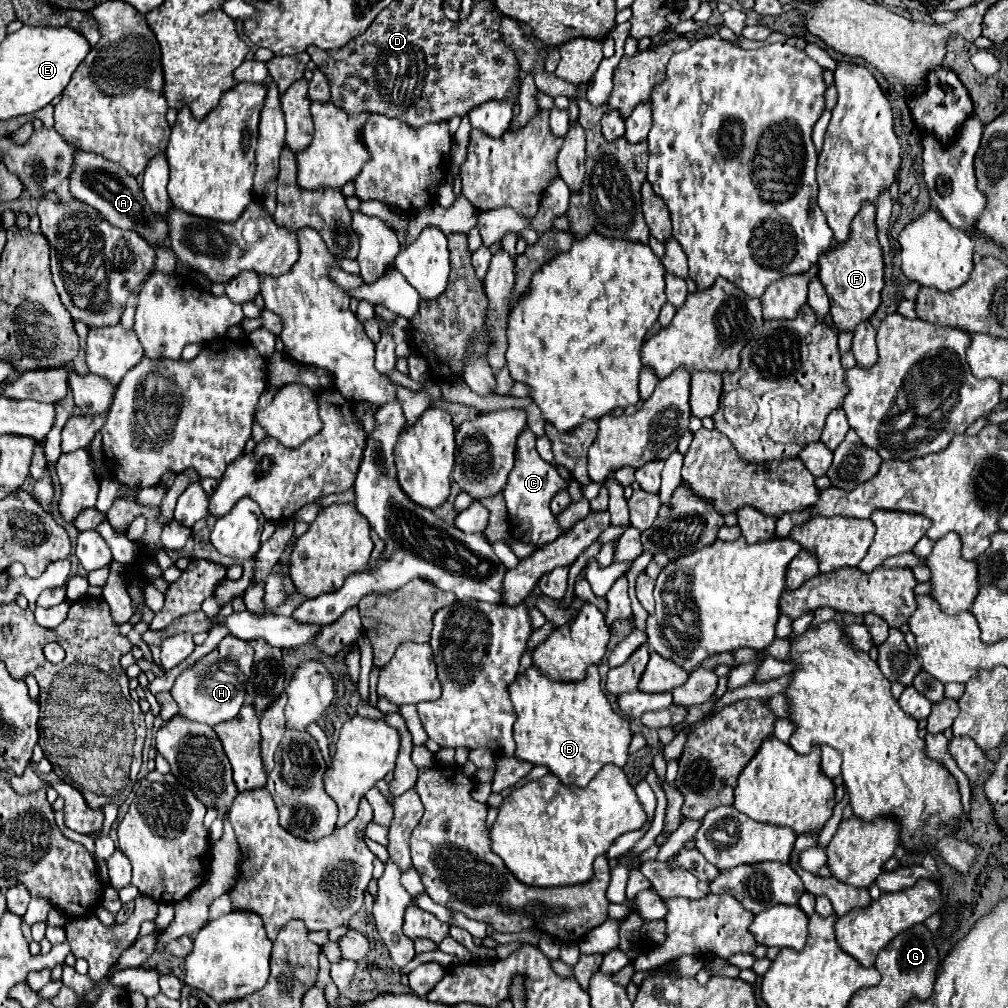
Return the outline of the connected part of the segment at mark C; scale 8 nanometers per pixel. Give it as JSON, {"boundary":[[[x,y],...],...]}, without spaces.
{"boundary":[[[524,429],[518,437],[516,447],[516,463],[514,469],[508,475],[508,483],[502,491],[508,517],[510,517],[510,531],[512,537],[522,539],[526,543],[534,543],[536,547],[542,547],[546,543],[552,543],[558,535],[564,531],[558,527],[554,513],[550,511],[550,499],[560,491],[566,489],[566,479],[560,477],[556,467],[552,463],[546,463],[538,451],[536,451],[536,435],[530,429]]]}

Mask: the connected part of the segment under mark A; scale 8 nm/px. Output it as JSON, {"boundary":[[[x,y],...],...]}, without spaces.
{"boundary":[[[78,153],[76,167],[70,175],[70,191],[76,199],[98,209],[98,213],[104,219],[108,219],[112,225],[116,225],[120,229],[136,231],[152,247],[160,247],[160,243],[168,239],[166,219],[160,219],[158,215],[152,215],[152,211],[148,211],[148,201],[144,199],[144,191],[138,185],[136,177],[128,175],[128,171],[124,171],[124,167],[112,163],[110,159],[104,159],[96,153]]]}

